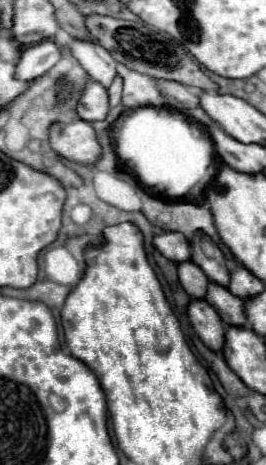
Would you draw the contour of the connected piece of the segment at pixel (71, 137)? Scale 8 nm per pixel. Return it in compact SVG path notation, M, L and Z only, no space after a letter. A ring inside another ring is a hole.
M71 121L51 127L51 147L65 159L81 165L93 165L101 157L101 143L91 123Z

